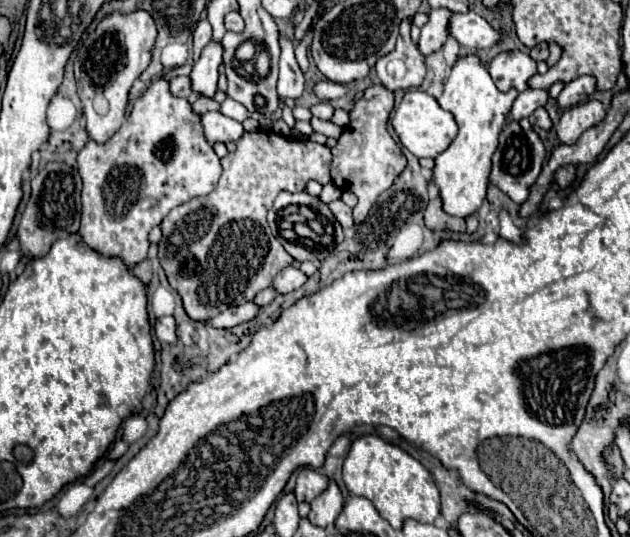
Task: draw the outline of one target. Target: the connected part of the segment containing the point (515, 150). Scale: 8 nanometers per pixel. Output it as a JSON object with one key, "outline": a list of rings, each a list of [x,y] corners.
{"outline":[[[508,122],[502,132],[500,132],[500,144],[492,156],[492,172],[490,180],[504,192],[508,194],[516,204],[522,204],[528,198],[530,186],[536,182],[542,164],[546,158],[546,150],[542,146],[542,140],[534,130],[524,132],[518,122]]]}

